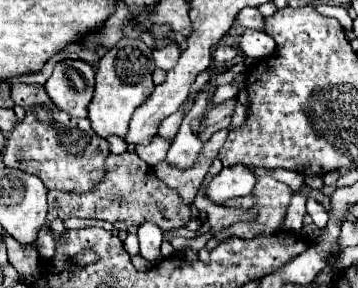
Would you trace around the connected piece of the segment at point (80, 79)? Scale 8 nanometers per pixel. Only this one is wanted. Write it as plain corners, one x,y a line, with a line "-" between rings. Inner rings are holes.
81,59
59,61
45,83
53,103
75,117
87,117
87,105
93,97
93,67

